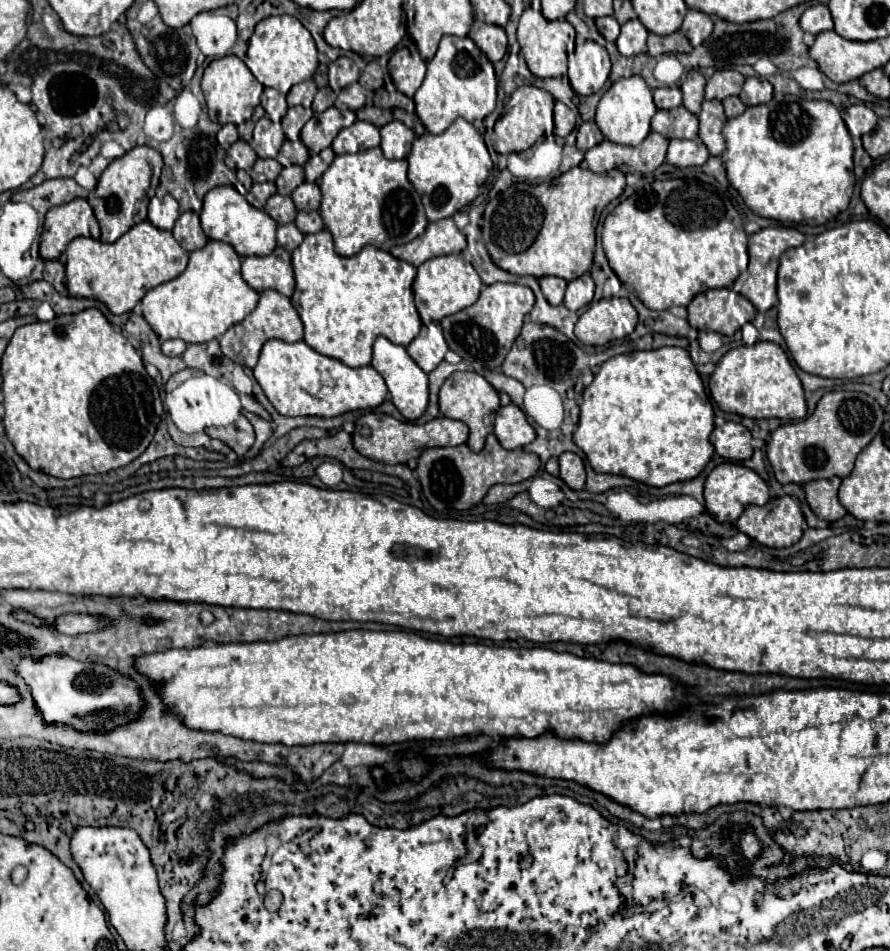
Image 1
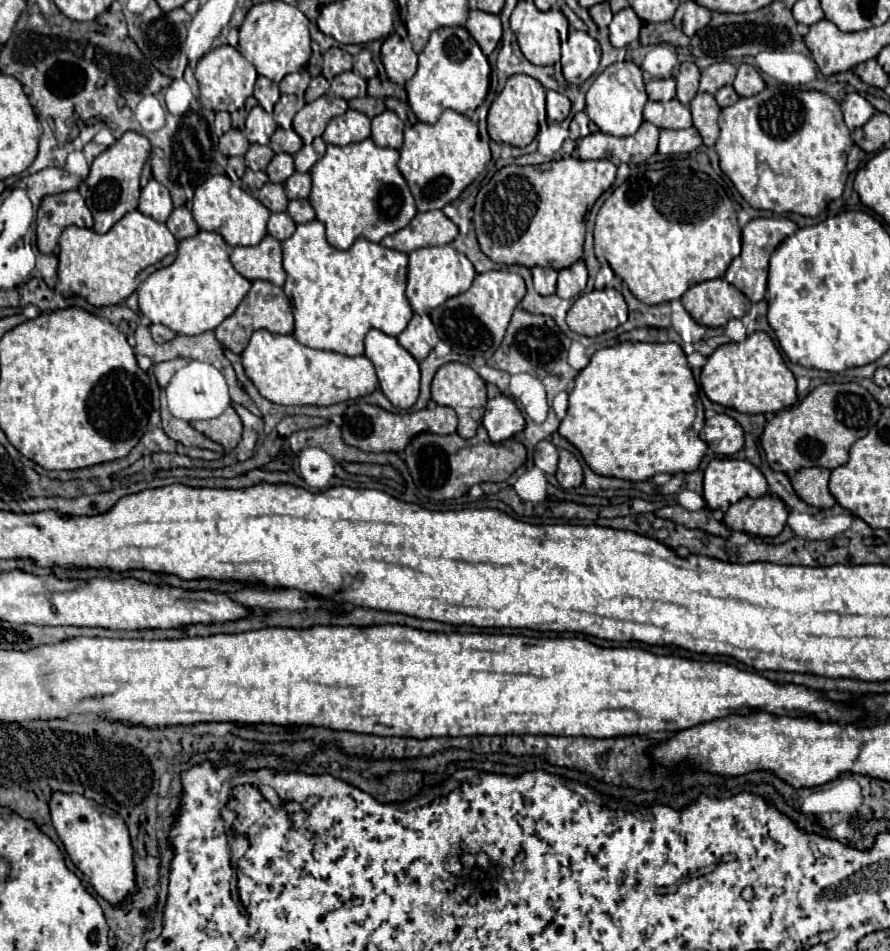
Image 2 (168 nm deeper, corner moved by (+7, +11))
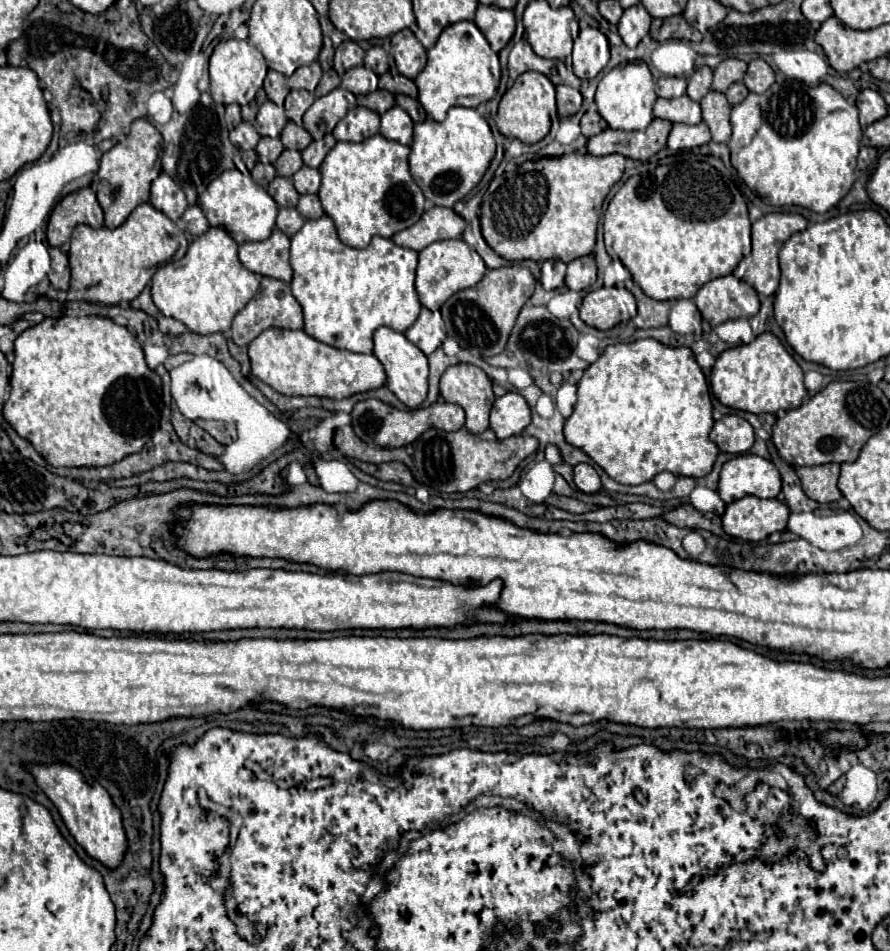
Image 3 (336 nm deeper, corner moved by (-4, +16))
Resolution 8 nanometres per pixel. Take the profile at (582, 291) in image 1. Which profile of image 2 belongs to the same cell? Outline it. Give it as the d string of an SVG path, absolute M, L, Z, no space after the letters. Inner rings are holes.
M584 261L574 263L572 267L560 269L558 271L558 285L556 285L556 295L560 295L562 299L572 299L578 293L584 291L586 287L586 279L588 279L588 271Z

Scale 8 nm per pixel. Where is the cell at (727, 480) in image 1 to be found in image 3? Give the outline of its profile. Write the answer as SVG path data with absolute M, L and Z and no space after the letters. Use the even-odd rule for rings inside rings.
M741 454L727 460L719 474L719 496L731 504L747 494L759 498L777 498L781 492L781 476L777 468L755 454Z

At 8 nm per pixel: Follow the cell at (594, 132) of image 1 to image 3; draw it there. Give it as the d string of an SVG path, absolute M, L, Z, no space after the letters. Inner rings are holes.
M589 108L583 118L581 118L581 134L583 136L593 136L593 134L599 134L607 128L607 122L601 118L601 114L595 110L595 108Z

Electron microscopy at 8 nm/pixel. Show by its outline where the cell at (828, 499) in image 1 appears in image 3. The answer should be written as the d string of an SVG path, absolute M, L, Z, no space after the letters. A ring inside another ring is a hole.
M823 464L823 466L799 466L797 476L801 478L803 492L821 504L837 502L843 498L837 488L839 464Z

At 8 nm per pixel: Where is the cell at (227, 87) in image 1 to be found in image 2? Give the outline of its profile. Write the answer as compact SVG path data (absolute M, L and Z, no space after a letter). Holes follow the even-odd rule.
M220 45L212 51L208 51L196 66L194 71L199 85L199 101L202 107L212 109L212 111L236 111L244 107L246 97L252 95L254 83L256 83L256 69L250 61L246 61L234 47L230 45Z

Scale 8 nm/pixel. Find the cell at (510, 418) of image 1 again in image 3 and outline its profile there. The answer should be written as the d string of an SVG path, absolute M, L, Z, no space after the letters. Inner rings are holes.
M507 392L495 400L491 410L491 428L499 440L521 434L531 422L531 408L519 392Z

